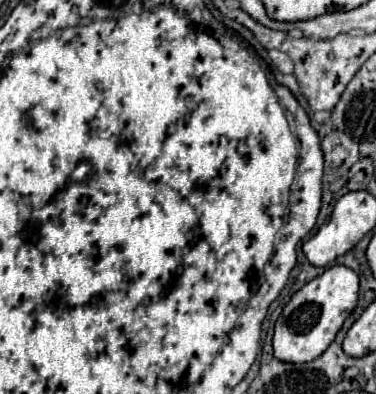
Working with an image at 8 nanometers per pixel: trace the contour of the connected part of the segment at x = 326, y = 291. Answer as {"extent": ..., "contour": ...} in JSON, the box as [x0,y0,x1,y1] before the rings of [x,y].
{"extent":[274,265,358,363],"contour":[[[334,265],[322,275],[306,283],[292,295],[288,305],[274,327],[274,357],[284,363],[308,363],[314,361],[334,341],[346,317],[354,311],[358,301],[358,275],[344,267]]]}

